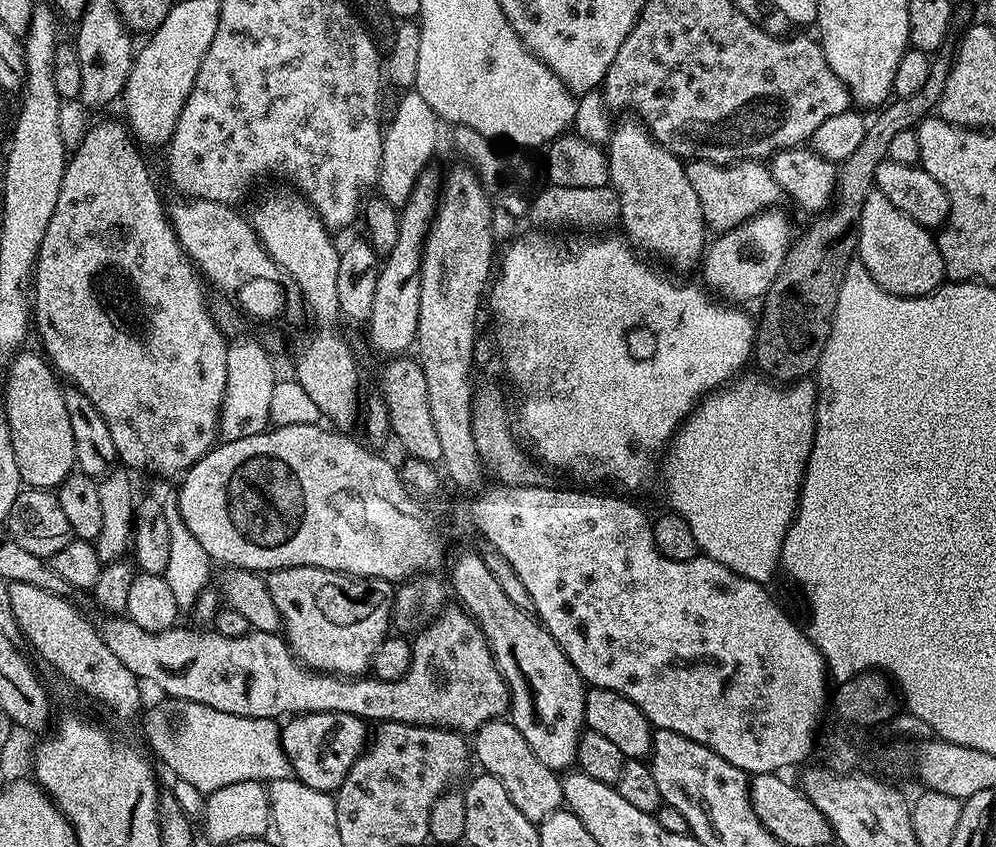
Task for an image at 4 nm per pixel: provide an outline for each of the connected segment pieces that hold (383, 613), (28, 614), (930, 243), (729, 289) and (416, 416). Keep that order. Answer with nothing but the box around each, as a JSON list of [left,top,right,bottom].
[[267,566,394,678],[10,582,141,716],[858,190,945,296],[702,210,794,302],[379,358,442,466]]

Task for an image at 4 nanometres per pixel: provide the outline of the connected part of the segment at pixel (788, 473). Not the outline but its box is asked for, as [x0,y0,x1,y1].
[662,375,816,585]

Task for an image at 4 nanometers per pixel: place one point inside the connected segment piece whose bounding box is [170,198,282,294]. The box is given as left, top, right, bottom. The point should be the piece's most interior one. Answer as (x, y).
(218, 241)

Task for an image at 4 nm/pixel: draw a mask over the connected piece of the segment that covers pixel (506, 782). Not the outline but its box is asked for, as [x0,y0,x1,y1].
[474,718,565,822]

